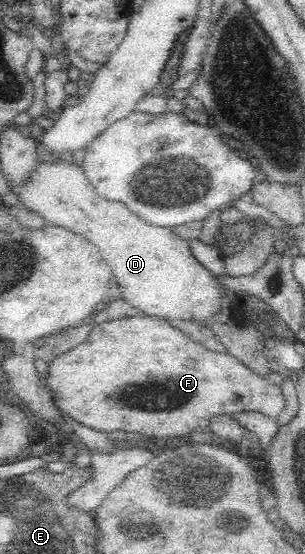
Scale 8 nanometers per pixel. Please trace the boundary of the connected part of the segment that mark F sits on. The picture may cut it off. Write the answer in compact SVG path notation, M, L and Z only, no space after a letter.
M134 316L134 318L126 318L126 320L109 320L108 322L102 322L98 324L92 334L90 334L90 340L82 342L76 350L68 350L66 354L62 354L60 358L52 360L48 364L48 384L52 394L54 394L53 400L56 400L55 404L58 404L59 410L62 410L64 414L74 419L76 422L99 430L100 432L109 433L114 430L126 430L130 428L130 432L144 432L146 436L178 436L178 438L188 439L191 434L188 432L194 432L199 427L198 422L202 418L204 424L208 422L208 418L212 418L220 415L231 415L240 411L256 411L261 412L268 418L278 418L279 414L284 410L286 406L286 399L284 398L281 384L276 384L271 381L267 376L260 376L252 370L246 367L246 364L240 362L236 357L230 356L227 352L214 352L207 348L202 348L198 342L192 342L184 332L180 332L178 328L172 328L168 322L164 320L152 320L152 318L146 318L146 316Z

